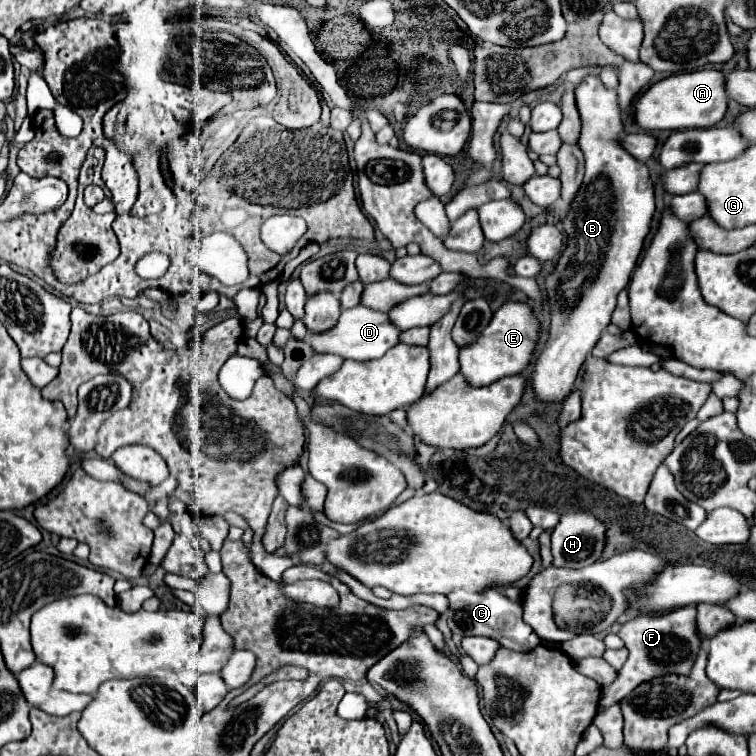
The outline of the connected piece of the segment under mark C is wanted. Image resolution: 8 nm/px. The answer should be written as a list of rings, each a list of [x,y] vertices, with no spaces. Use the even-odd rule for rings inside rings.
[[[486,587],[484,591],[478,591],[478,593],[458,589],[448,595],[448,603],[450,605],[448,605],[446,617],[452,633],[458,633],[462,637],[484,635],[484,637],[496,639],[502,647],[512,651],[530,651],[538,643],[542,643],[542,639],[532,631],[532,627],[522,621],[522,605],[516,601],[510,601],[500,587]]]

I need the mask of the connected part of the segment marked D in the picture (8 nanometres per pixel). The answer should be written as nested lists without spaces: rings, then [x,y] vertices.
[[[358,305],[354,309],[342,311],[340,321],[334,329],[320,333],[320,335],[308,335],[306,341],[310,341],[310,345],[314,347],[316,353],[334,353],[334,355],[340,355],[344,359],[370,361],[370,359],[378,359],[378,357],[386,355],[388,349],[398,345],[400,333],[402,331],[398,331],[398,327],[394,327],[394,323],[390,323],[388,313],[380,313],[380,311],[374,311],[370,307]]]

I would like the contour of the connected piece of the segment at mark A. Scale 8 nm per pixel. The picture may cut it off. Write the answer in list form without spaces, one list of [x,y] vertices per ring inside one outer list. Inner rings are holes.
[[[702,69],[682,75],[670,75],[652,85],[636,101],[636,123],[646,131],[678,131],[694,127],[712,127],[724,119],[728,109],[726,95],[726,73],[716,69]]]

